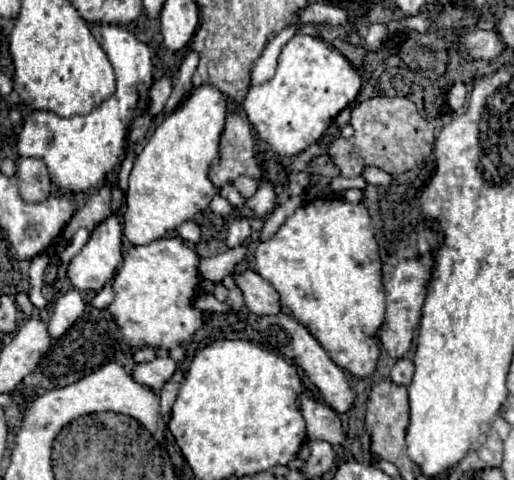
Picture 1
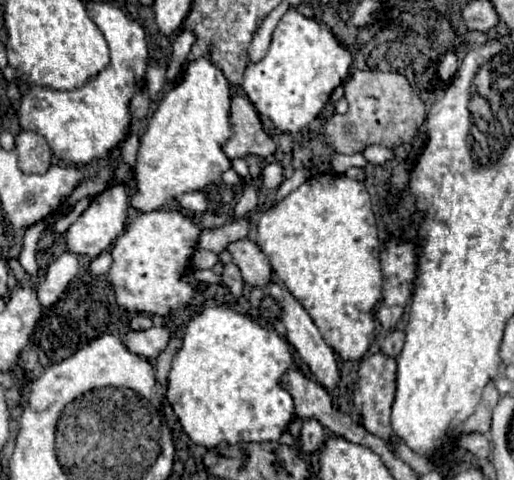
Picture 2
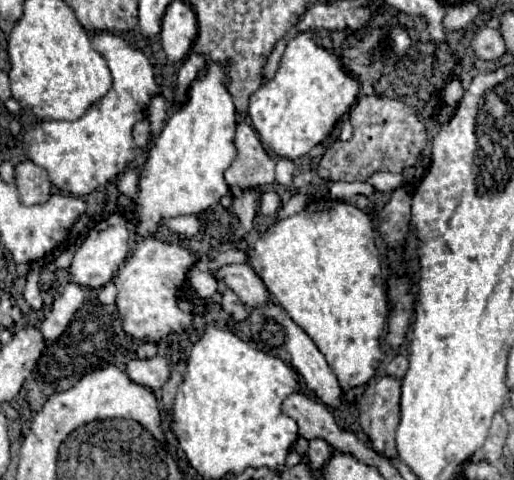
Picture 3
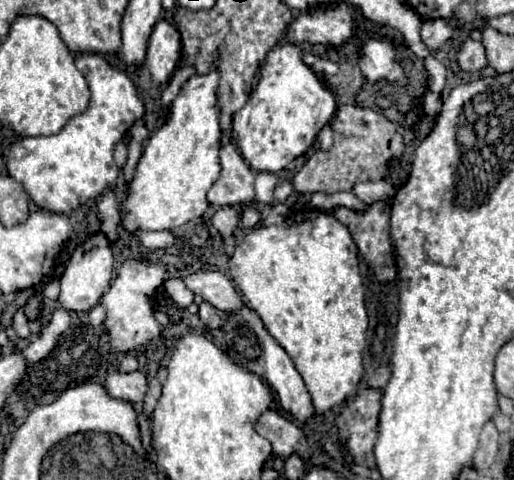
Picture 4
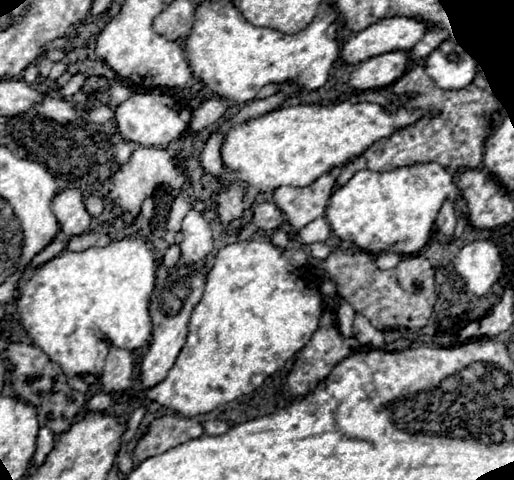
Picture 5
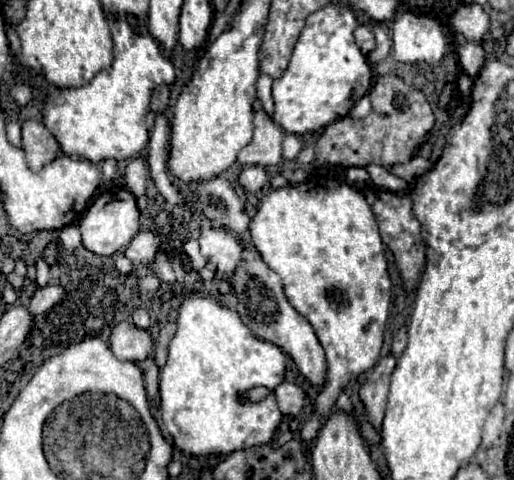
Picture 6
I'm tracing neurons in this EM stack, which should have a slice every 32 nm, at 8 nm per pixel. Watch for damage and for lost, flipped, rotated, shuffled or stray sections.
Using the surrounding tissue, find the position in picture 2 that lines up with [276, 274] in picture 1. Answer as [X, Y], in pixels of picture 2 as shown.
[277, 247]

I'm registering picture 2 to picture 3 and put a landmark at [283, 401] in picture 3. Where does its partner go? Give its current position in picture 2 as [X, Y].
[277, 376]

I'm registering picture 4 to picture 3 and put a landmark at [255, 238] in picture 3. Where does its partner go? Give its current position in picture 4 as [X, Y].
[234, 249]

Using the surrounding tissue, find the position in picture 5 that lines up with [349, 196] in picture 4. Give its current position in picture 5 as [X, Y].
[348, 312]

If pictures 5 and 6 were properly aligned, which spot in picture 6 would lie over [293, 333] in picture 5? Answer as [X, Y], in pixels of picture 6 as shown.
[363, 227]

